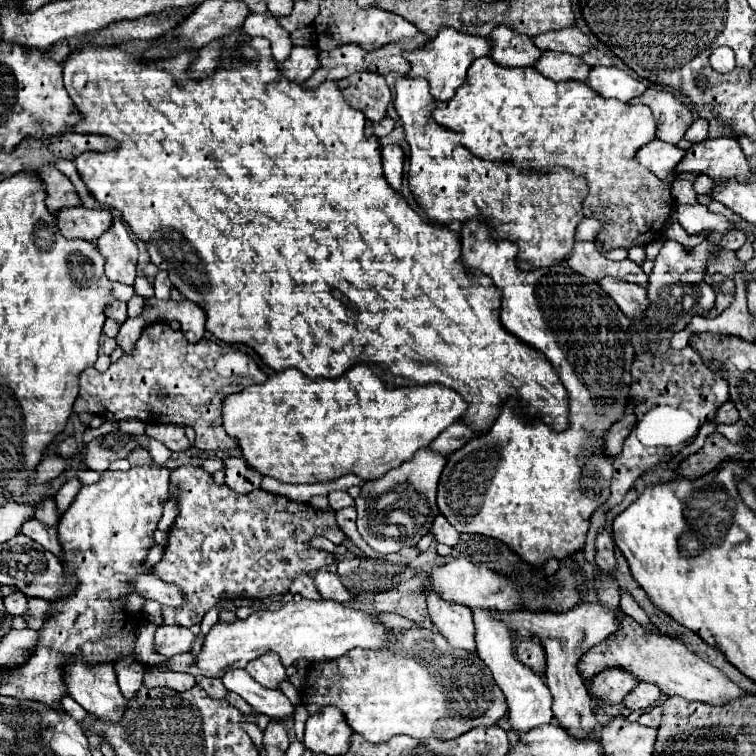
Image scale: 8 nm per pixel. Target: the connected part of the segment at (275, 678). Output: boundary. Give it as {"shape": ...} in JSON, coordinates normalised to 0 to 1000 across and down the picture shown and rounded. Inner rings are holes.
{"shape":[[[352,862],[333,876],[325,878],[325,889],[349,910],[368,910],[370,902],[376,902],[378,884],[370,876],[370,868],[365,862]]]}

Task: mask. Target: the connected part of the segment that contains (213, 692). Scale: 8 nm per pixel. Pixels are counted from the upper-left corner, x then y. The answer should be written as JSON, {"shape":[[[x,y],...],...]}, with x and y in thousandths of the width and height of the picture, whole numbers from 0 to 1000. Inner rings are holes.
{"shape":[[[265,897],[265,907],[272,910],[272,915],[280,923],[296,923],[302,918],[302,913],[294,905],[294,897]]]}

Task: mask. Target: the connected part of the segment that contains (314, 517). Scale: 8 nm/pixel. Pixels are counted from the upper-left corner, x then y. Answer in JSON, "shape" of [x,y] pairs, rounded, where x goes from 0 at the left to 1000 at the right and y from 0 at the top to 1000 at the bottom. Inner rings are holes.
{"shape":[[[243,614],[243,616],[235,616],[235,619],[228,622],[228,627],[225,627],[225,659],[233,661],[238,677],[235,677],[235,683],[233,683],[233,693],[230,693],[230,696],[225,698],[225,704],[222,704],[222,720],[220,720],[220,725],[217,725],[214,741],[204,749],[204,759],[206,759],[212,767],[222,770],[222,772],[238,775],[241,783],[243,783],[246,799],[235,802],[235,804],[230,804],[230,802],[214,802],[214,820],[217,820],[217,825],[235,825],[235,828],[251,831],[254,825],[262,825],[262,823],[270,817],[270,812],[272,812],[280,802],[286,802],[291,794],[310,794],[310,791],[357,791],[357,788],[365,788],[365,786],[378,786],[381,778],[384,778],[384,770],[386,770],[386,765],[389,765],[392,759],[397,759],[397,757],[410,759],[410,757],[423,754],[426,749],[442,743],[442,735],[439,735],[437,730],[423,730],[423,728],[415,728],[415,725],[407,722],[407,712],[410,712],[410,709],[415,709],[415,706],[429,706],[429,709],[431,709],[434,714],[439,714],[442,720],[452,720],[452,717],[458,714],[455,704],[444,696],[442,675],[439,675],[439,672],[437,672],[437,675],[418,675],[418,672],[413,672],[410,667],[397,667],[397,664],[389,664],[389,661],[381,661],[381,659],[376,659],[376,656],[365,656],[365,653],[349,651],[349,648],[336,648],[336,651],[328,651],[328,653],[317,653],[317,651],[312,651],[312,648],[307,648],[307,646],[302,646],[302,643],[288,643],[288,640],[280,635],[280,627],[275,627],[270,619],[254,616],[254,614]]]}

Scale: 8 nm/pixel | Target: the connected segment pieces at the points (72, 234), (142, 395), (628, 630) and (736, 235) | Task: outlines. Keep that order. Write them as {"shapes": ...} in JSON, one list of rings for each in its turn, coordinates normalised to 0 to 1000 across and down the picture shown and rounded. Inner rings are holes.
{"shapes":[[[[85,275],[77,280],[77,302],[87,315],[127,320],[148,296],[148,280],[138,275]]],[[[206,426],[190,434],[180,460],[140,492],[116,487],[106,495],[106,519],[98,532],[98,545],[122,545],[138,556],[169,556],[183,553],[193,561],[238,561],[254,563],[259,569],[257,590],[265,595],[307,595],[315,593],[315,582],[304,577],[294,563],[294,532],[310,521],[320,519],[333,508],[352,503],[347,487],[328,474],[328,484],[317,492],[294,492],[286,481],[302,474],[307,458],[288,455],[267,447],[262,455],[251,455],[241,439],[228,439],[220,426]],[[214,508],[222,519],[220,529],[209,529],[206,513]]],[[[825,815],[825,825],[820,825],[817,836],[799,847],[799,852],[788,852],[788,857],[780,857],[780,862],[772,865],[765,876],[765,886],[775,897],[783,897],[802,881],[825,884],[833,892],[839,892],[847,902],[870,905],[873,913],[878,913],[878,918],[884,921],[902,921],[907,926],[923,926],[939,934],[958,934],[974,923],[987,921],[987,913],[971,905],[958,889],[944,884],[939,876],[913,862],[899,847],[876,841],[870,833],[857,836],[833,815]]],[[[963,304],[955,315],[952,315],[952,325],[960,331],[976,331],[989,315],[984,312],[981,304]]]]}

